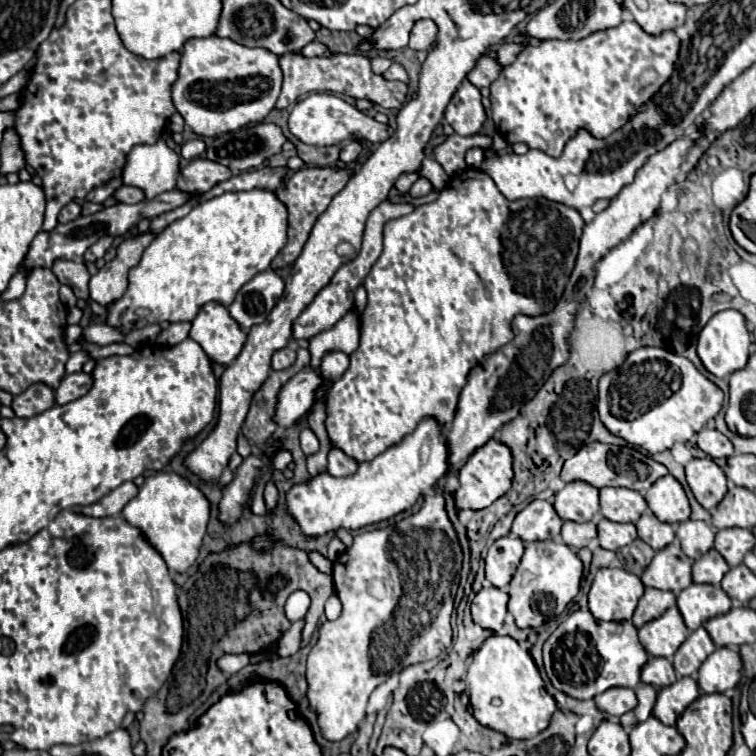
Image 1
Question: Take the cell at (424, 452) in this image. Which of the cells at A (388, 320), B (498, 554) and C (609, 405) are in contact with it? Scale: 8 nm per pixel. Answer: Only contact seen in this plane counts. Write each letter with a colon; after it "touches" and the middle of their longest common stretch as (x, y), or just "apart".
A: touches (403, 438)
B: apart
C: apart

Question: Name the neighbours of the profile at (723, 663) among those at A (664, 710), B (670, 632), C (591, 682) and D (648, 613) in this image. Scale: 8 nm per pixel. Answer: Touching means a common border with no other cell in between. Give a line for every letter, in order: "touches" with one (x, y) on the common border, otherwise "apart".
A: touches (698, 686)
B: apart
C: apart
D: apart

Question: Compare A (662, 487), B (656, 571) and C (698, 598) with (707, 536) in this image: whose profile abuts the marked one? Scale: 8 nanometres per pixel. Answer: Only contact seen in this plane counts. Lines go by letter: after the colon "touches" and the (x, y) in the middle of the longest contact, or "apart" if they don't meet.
A: touches (681, 521)
B: touches (683, 550)
C: apart

